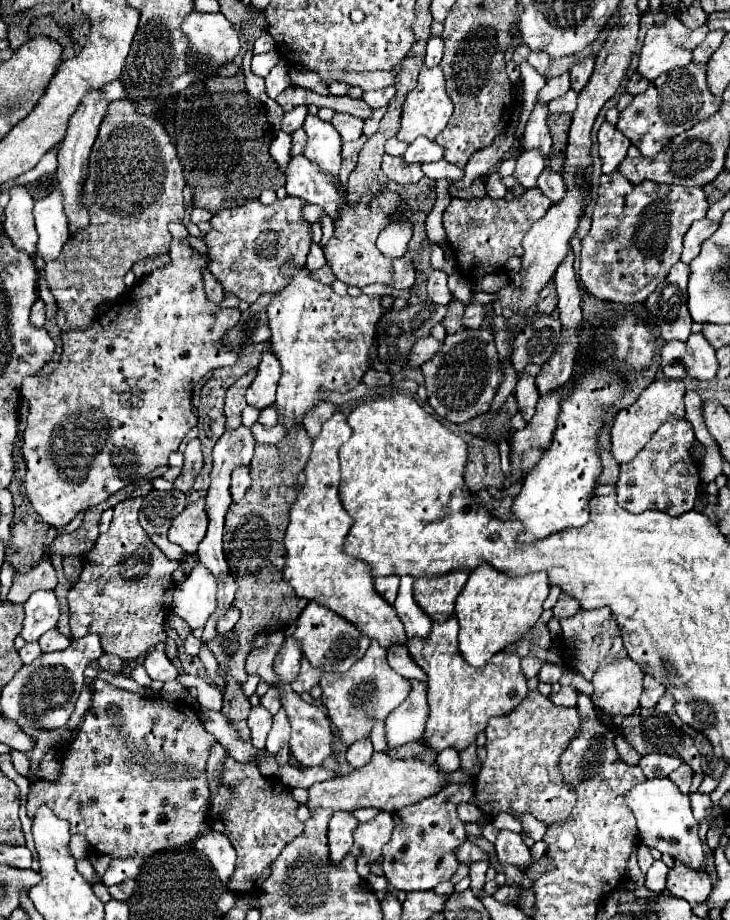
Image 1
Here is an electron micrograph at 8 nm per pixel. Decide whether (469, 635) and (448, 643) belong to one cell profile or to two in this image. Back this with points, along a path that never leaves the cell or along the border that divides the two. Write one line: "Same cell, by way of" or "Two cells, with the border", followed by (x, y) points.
Two cells, with the border (455, 615), (459, 622), (458, 644), (460, 654), (462, 654), (468, 664), (481, 668), (492, 659), (494, 654), (506, 650)

